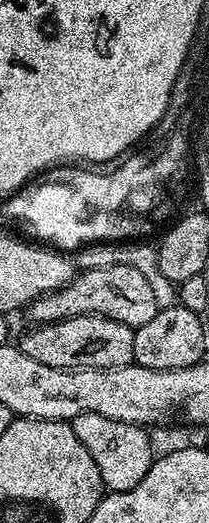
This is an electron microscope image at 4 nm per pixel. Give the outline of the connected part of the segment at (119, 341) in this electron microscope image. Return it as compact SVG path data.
M98 313L77 315L64 321L49 321L36 324L23 338L17 341L19 350L45 367L58 369L112 369L132 364L133 339L135 329L132 326L101 317Z

